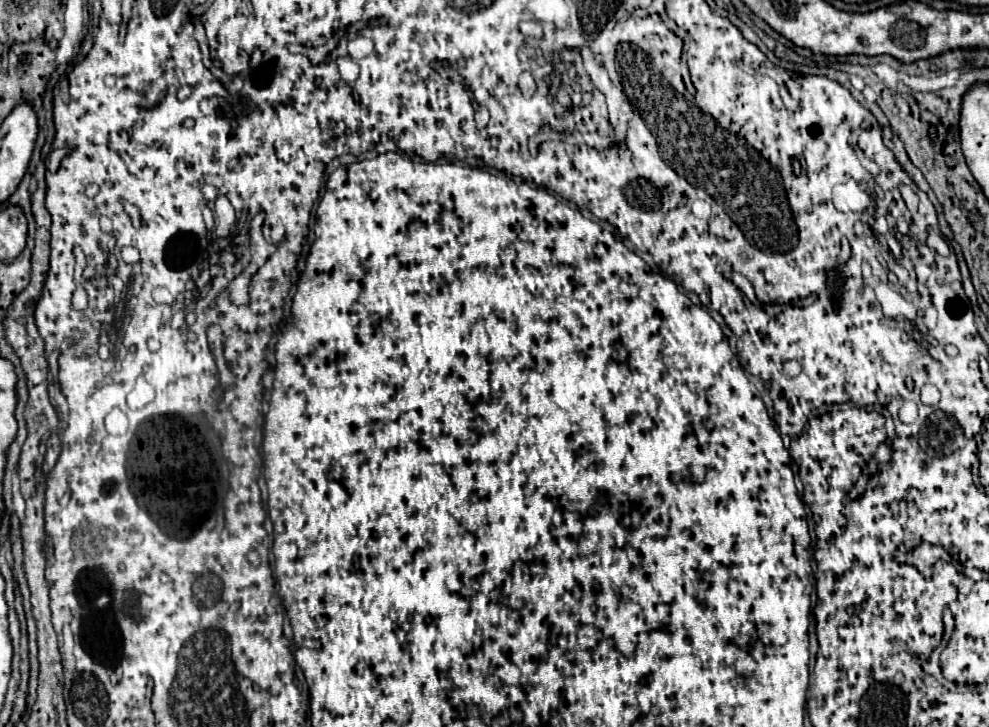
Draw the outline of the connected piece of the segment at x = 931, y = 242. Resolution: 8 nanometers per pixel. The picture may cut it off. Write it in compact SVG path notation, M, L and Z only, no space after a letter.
M930 230L926 241L927 245L934 248L938 254L949 256L952 252L950 245L948 246L946 239L937 230Z

